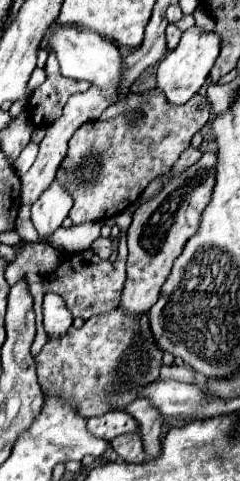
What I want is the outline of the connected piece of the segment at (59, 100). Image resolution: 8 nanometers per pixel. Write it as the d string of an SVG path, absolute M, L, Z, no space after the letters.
M55 52L49 54L45 72L47 72L47 80L37 90L33 90L27 102L27 114L37 126L47 126L55 122L61 116L67 98L77 92L85 92L89 88L89 82L71 80L61 74Z

